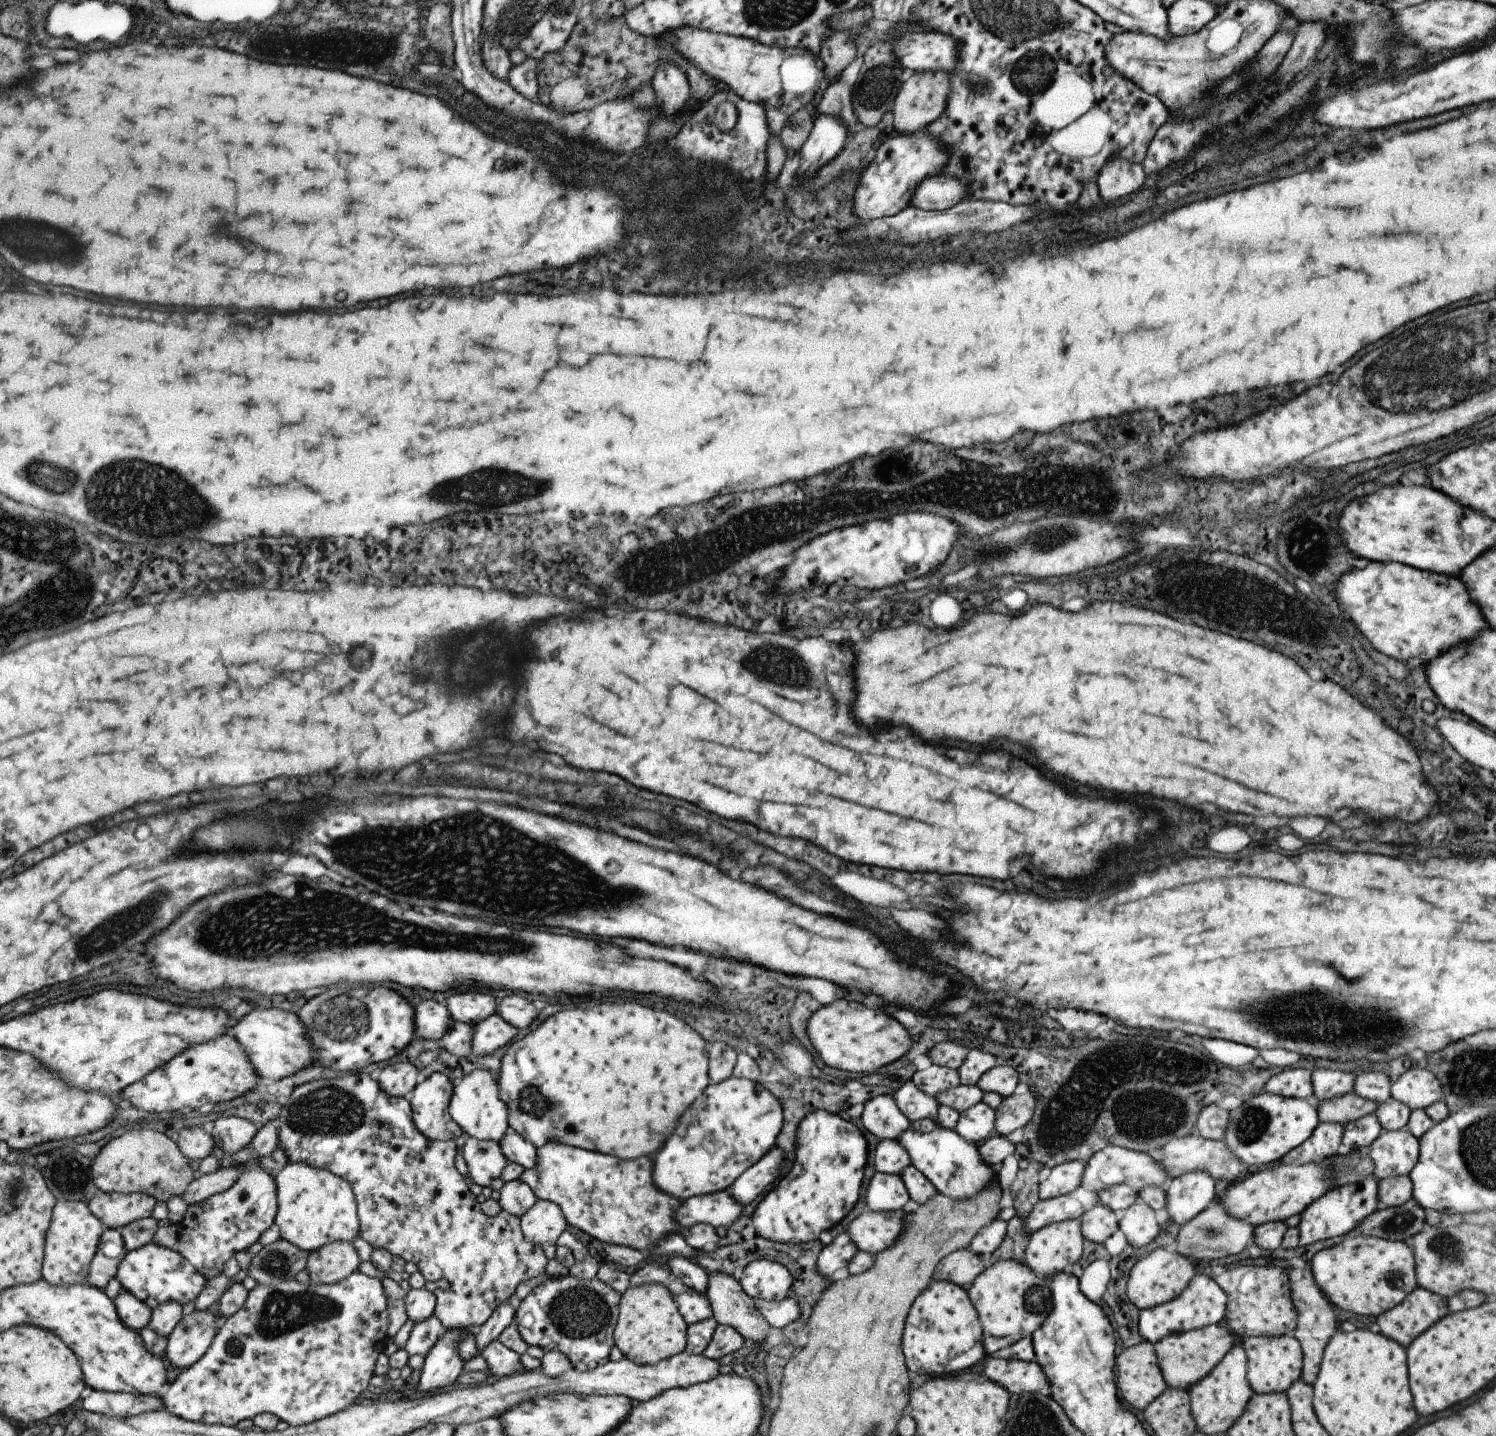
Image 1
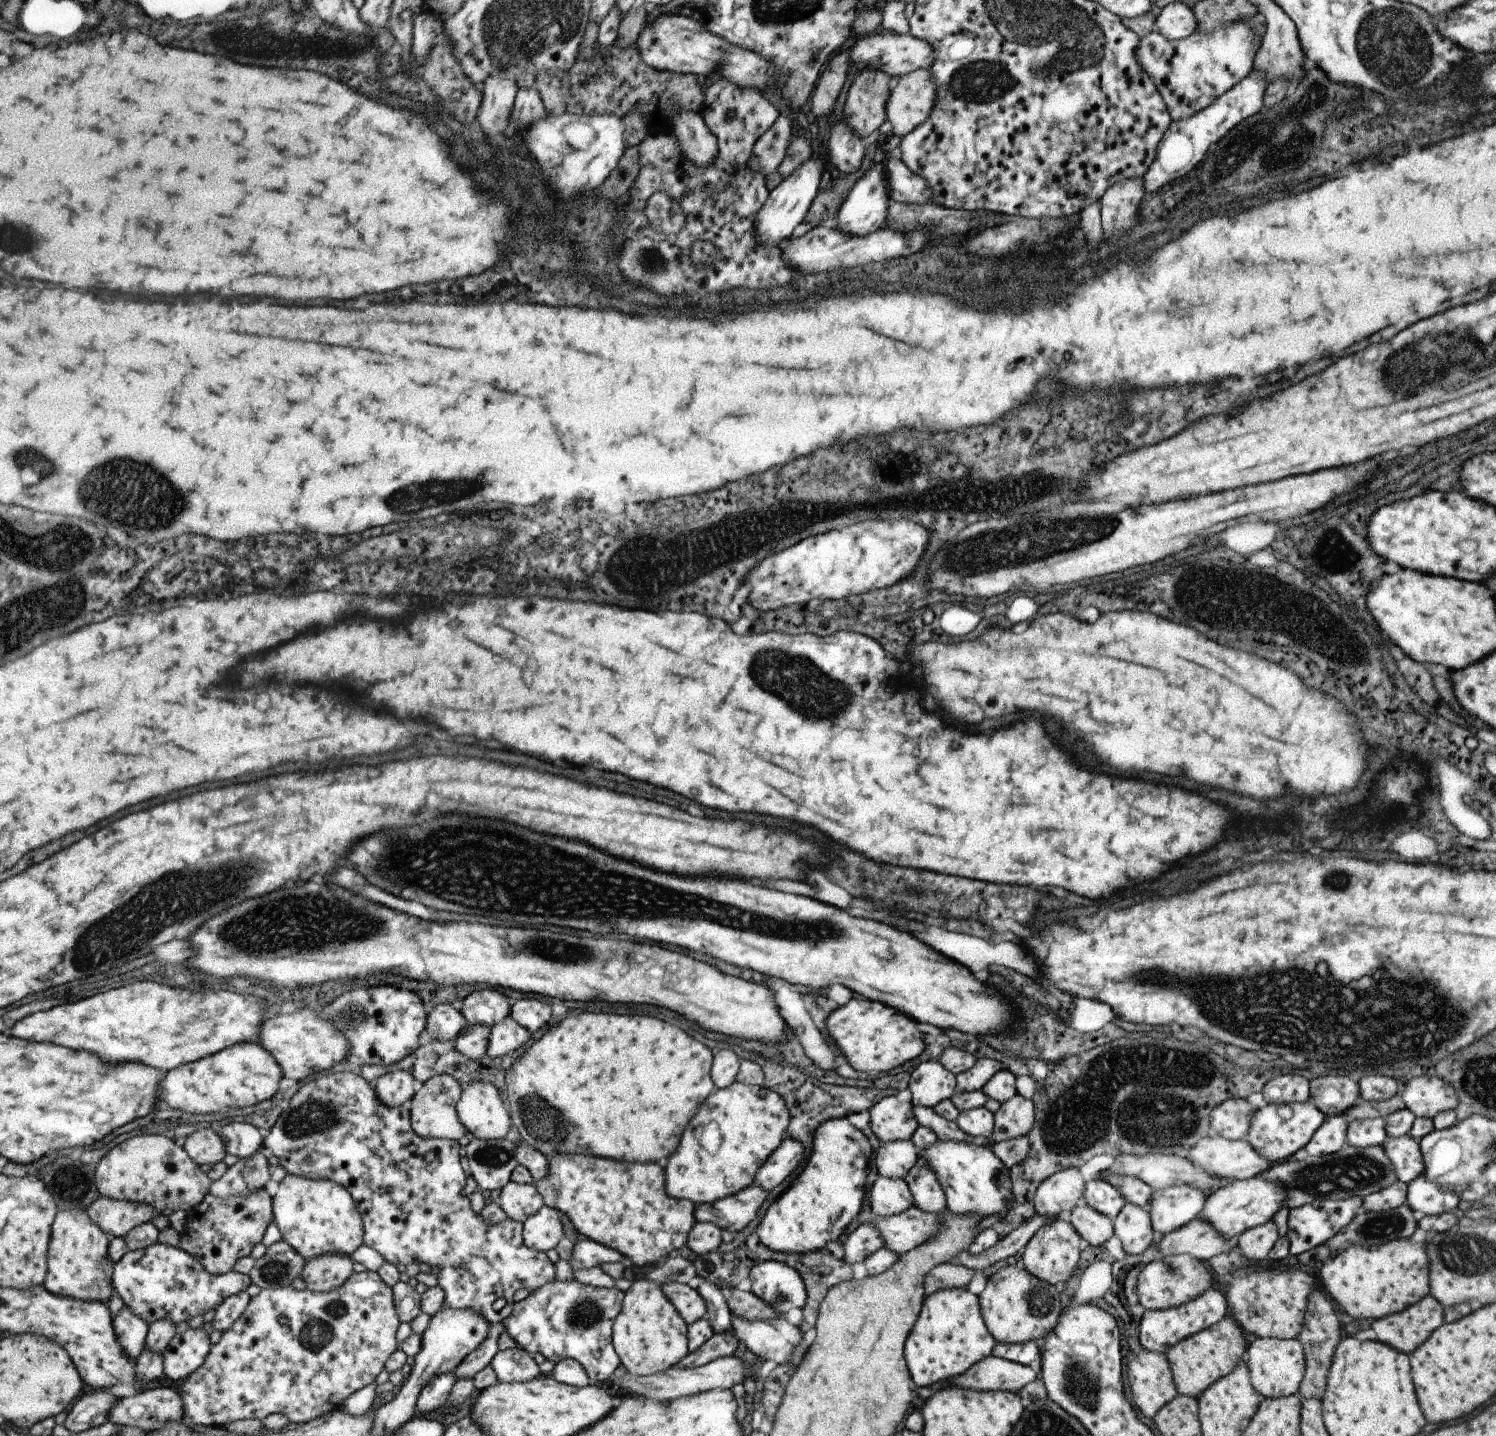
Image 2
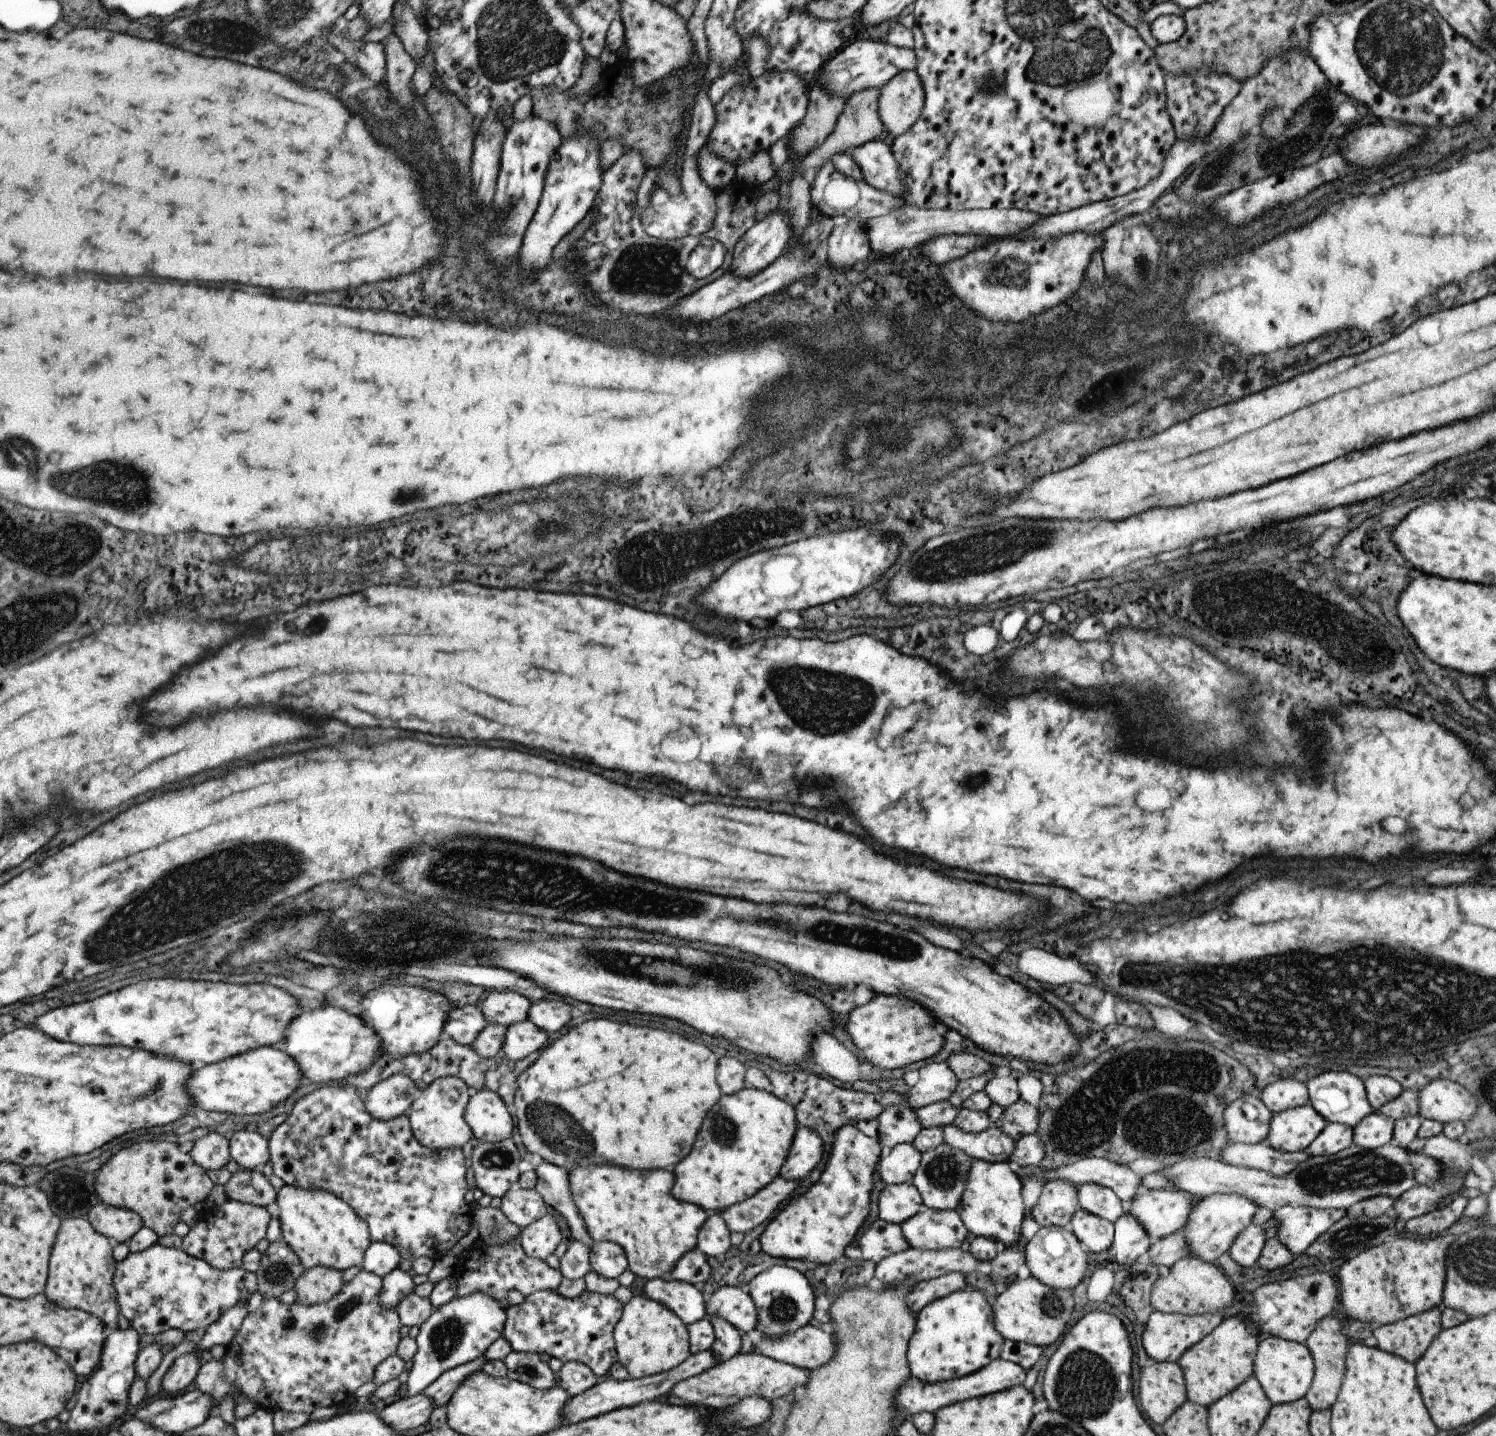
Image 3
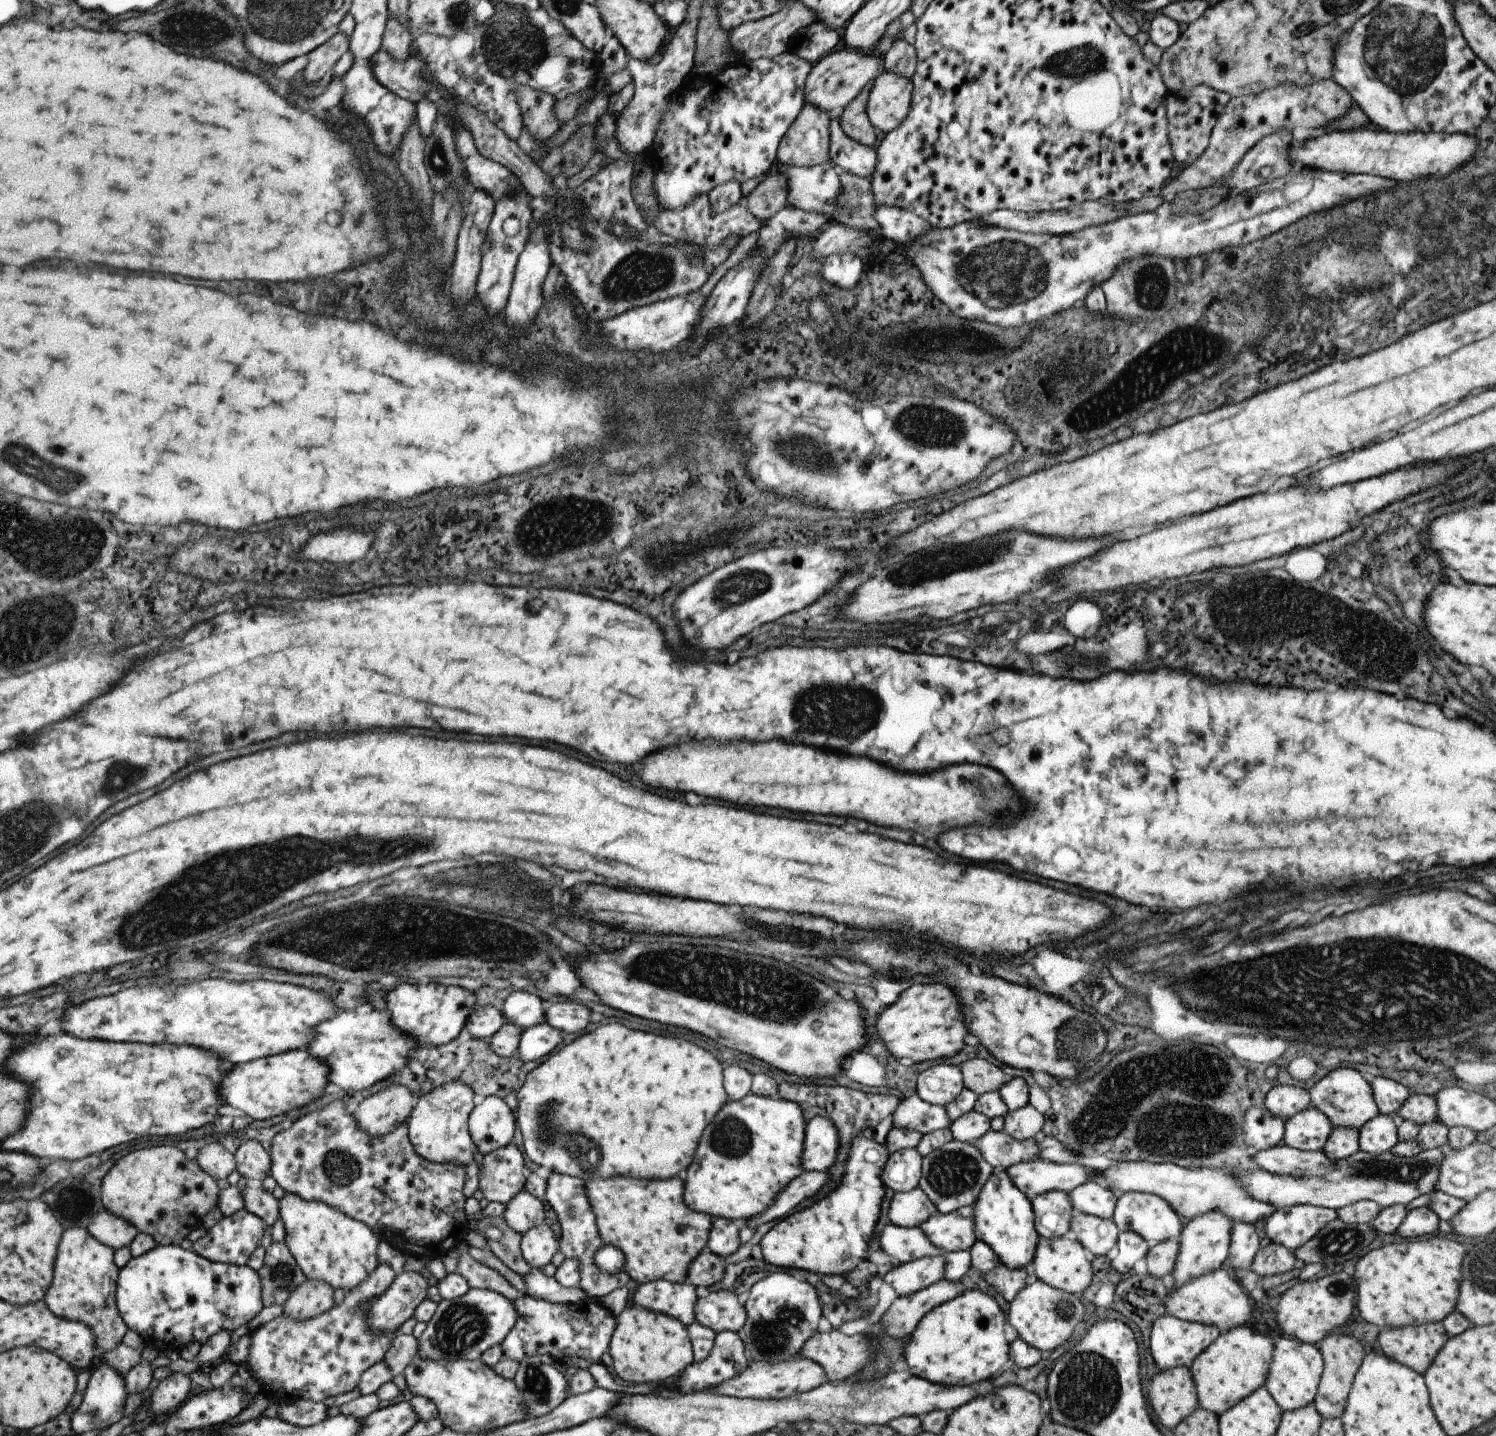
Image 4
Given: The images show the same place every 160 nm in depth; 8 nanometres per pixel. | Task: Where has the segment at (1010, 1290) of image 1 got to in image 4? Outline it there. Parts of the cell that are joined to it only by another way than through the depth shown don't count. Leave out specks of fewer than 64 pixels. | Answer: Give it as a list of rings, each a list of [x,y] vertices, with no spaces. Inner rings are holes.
[[[1043,1281],[1025,1285],[1009,1303],[1007,1322],[1016,1330],[1018,1337],[1047,1355],[1073,1336],[1075,1326],[1083,1318],[1083,1305],[1078,1296],[1053,1288]]]

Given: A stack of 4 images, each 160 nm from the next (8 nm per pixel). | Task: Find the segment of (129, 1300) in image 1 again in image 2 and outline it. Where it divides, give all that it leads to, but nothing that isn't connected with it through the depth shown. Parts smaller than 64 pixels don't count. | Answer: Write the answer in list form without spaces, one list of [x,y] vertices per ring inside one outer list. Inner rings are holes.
[[[124,1306],[114,1318],[114,1329],[123,1350],[131,1359],[137,1361],[146,1349],[150,1324],[138,1317],[129,1307]]]

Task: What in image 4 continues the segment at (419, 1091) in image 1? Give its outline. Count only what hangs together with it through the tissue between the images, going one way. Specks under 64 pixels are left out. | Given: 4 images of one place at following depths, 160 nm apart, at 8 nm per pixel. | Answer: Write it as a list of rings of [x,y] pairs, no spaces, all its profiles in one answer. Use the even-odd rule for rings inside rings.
[[[453,1081],[443,1083],[437,1088],[431,1089],[427,1094],[420,1096],[415,1103],[414,1110],[410,1112],[409,1118],[405,1121],[407,1128],[411,1128],[411,1144],[415,1144],[415,1152],[423,1156],[425,1160],[432,1163],[453,1163],[465,1168],[474,1158],[477,1152],[475,1143],[471,1140],[468,1133],[468,1116],[474,1107],[471,1101],[472,1090],[462,1082]]]

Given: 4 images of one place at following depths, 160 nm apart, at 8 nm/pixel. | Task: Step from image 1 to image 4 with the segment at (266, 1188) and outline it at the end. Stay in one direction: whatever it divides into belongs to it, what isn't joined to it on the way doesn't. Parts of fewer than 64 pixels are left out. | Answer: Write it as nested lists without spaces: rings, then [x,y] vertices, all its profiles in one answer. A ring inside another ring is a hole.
[[[244,1208],[230,1217],[224,1217],[213,1228],[207,1229],[205,1237],[193,1242],[193,1250],[218,1263],[247,1265],[252,1254],[261,1246],[265,1229],[269,1229],[266,1222]]]

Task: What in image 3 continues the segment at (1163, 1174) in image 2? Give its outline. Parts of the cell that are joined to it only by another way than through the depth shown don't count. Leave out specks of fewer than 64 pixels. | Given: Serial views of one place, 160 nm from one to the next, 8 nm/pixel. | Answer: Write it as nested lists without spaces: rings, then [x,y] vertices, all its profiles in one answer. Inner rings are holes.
[[[1353,1142],[1335,1154],[1309,1157],[1282,1175],[1228,1165],[1209,1157],[1175,1162],[1163,1172],[1171,1176],[1177,1189],[1189,1193],[1195,1200],[1215,1193],[1232,1194],[1272,1211],[1283,1205],[1345,1211],[1352,1204],[1368,1198],[1382,1196],[1395,1200],[1402,1192],[1416,1186],[1414,1168],[1404,1148],[1387,1144],[1364,1149]]]

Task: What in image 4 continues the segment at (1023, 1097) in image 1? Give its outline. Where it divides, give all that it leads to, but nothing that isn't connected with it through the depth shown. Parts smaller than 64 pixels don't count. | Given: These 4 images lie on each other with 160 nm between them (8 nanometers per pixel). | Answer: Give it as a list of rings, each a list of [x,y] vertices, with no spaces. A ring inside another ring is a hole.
[[[1029,1103],[1017,1110],[1007,1111],[1002,1119],[1004,1122],[1002,1130],[1016,1141],[1039,1136],[1044,1123],[1044,1116]]]

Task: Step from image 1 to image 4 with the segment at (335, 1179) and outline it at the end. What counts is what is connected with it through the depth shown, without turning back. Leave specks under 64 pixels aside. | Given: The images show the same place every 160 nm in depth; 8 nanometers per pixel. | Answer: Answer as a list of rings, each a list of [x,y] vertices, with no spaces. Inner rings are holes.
[[[287,1193],[280,1201],[280,1217],[286,1226],[286,1243],[308,1279],[328,1282],[345,1293],[354,1291],[378,1266],[375,1248],[379,1238],[362,1221],[323,1201],[308,1201]]]

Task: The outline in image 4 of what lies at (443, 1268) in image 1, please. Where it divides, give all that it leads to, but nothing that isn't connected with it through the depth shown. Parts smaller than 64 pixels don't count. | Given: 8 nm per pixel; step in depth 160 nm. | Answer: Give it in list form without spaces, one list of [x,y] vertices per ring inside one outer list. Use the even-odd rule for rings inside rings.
[[[338,1100],[326,1106],[323,1110],[312,1112],[301,1117],[296,1123],[286,1131],[283,1130],[275,1135],[272,1140],[272,1152],[270,1155],[273,1160],[272,1176],[277,1184],[281,1185],[288,1193],[295,1193],[302,1196],[308,1201],[323,1201],[341,1212],[347,1213],[355,1220],[362,1221],[370,1229],[372,1229],[379,1240],[395,1242],[405,1242],[405,1246],[411,1246],[408,1254],[417,1257],[424,1257],[426,1260],[433,1259],[435,1256],[441,1257],[449,1248],[457,1247],[461,1242],[465,1242],[465,1236],[470,1230],[470,1224],[465,1218],[465,1210],[463,1209],[464,1200],[466,1199],[462,1193],[462,1186],[464,1183],[464,1168],[453,1163],[432,1163],[424,1158],[421,1158],[412,1149],[411,1143],[408,1141],[408,1128],[399,1125],[394,1131],[391,1131],[383,1137],[372,1137],[364,1133],[359,1128],[355,1117],[345,1112],[345,1101]],[[530,1268],[530,1271],[521,1279],[527,1286],[527,1295],[539,1300],[570,1305],[587,1298],[578,1286],[561,1286],[554,1277],[543,1274],[542,1269]]]

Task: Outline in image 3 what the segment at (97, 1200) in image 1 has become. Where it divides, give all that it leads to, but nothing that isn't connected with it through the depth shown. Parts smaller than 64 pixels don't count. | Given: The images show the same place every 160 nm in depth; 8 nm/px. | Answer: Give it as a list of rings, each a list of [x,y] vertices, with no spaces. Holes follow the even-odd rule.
[[[99,1202],[91,1209],[87,1219],[94,1225],[97,1232],[117,1244],[127,1243],[144,1227],[144,1220],[139,1213],[103,1202]]]

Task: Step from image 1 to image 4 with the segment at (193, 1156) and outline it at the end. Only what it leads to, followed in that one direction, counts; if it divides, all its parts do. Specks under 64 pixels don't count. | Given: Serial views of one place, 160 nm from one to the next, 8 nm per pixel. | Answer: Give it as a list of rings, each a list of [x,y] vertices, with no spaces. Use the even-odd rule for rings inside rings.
[[[219,1141],[203,1147],[198,1152],[197,1161],[211,1176],[219,1180],[231,1176],[238,1168],[235,1151]]]

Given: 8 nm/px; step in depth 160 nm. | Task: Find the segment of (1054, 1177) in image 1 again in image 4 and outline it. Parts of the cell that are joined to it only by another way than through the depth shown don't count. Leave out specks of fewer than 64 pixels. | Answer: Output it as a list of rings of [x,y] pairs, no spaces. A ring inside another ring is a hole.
[[[1049,1191],[1030,1202],[1034,1227],[1041,1239],[1054,1239],[1069,1234],[1072,1204],[1067,1193]]]

